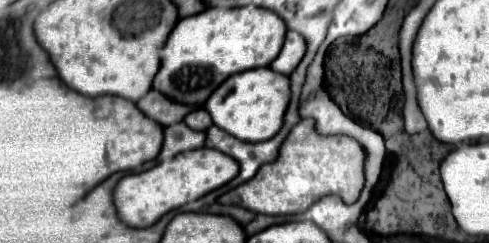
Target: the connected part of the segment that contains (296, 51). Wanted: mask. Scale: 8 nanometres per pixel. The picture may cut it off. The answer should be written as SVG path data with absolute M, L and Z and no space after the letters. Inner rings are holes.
M288 30L288 32L286 32L284 46L282 46L278 58L270 64L270 68L272 68L274 72L278 72L278 74L288 76L288 74L298 66L298 62L302 60L304 50L306 50L306 42L304 42L304 38L302 38L298 32Z

